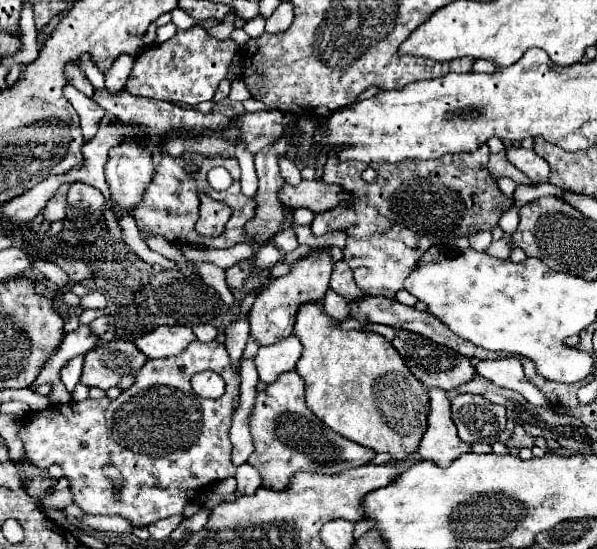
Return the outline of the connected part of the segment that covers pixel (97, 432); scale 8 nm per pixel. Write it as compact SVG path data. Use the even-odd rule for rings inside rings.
M193 341L179 357L149 359L143 365L143 369L137 373L135 385L109 403L105 421L101 421L101 399L87 399L81 403L69 401L63 405L49 405L47 409L29 415L31 421L21 427L19 437L25 445L27 459L33 461L35 465L39 467L49 467L53 463L63 465L65 477L71 481L73 503L77 503L83 511L93 515L121 515L129 519L133 525L151 525L163 517L181 513L185 505L195 499L197 489L235 475L235 465L231 463L233 447L229 441L229 427L233 413L231 403L237 391L239 391L239 375L231 369L225 345L217 341L211 343ZM205 369L223 373L225 379L223 397L203 399L193 393L189 381L195 373ZM107 463L117 465L125 479L119 503L113 503L113 485L101 471L101 467Z

